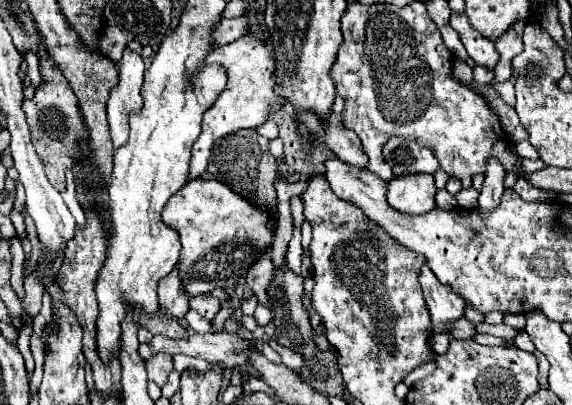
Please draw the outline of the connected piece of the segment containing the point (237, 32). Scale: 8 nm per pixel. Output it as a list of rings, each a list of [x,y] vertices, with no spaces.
[[[246,17],[222,19],[222,21],[218,23],[218,29],[212,31],[212,43],[216,43],[214,47],[228,45],[228,43],[236,41],[238,37],[242,37],[246,31],[248,31],[248,19],[246,19]]]

